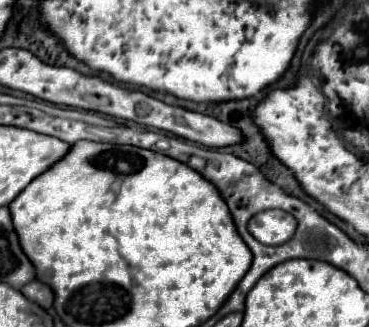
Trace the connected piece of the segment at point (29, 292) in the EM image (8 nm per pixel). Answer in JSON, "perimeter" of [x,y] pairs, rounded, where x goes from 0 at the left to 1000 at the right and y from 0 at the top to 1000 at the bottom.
{"perimeter":[[[106,859],[73,865],[73,872],[57,884],[57,896],[62,896],[79,920],[100,927],[106,939],[122,939],[122,945],[144,939],[144,890],[138,890],[133,878],[122,878],[117,865],[106,865]]]}

